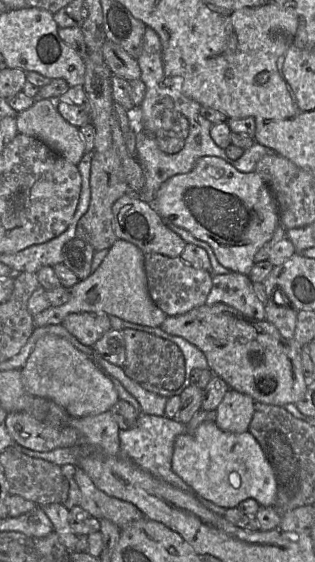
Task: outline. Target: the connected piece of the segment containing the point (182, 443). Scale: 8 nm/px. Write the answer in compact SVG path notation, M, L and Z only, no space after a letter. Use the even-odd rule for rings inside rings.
M205 421L195 430L179 435L174 442L171 463L172 470L196 494L223 508L235 508L248 498L255 499L261 507L273 507L276 500L276 480L273 470L255 437L248 431L232 433L221 430L215 422ZM236 472L240 476L240 486L235 488L229 481L229 475Z

